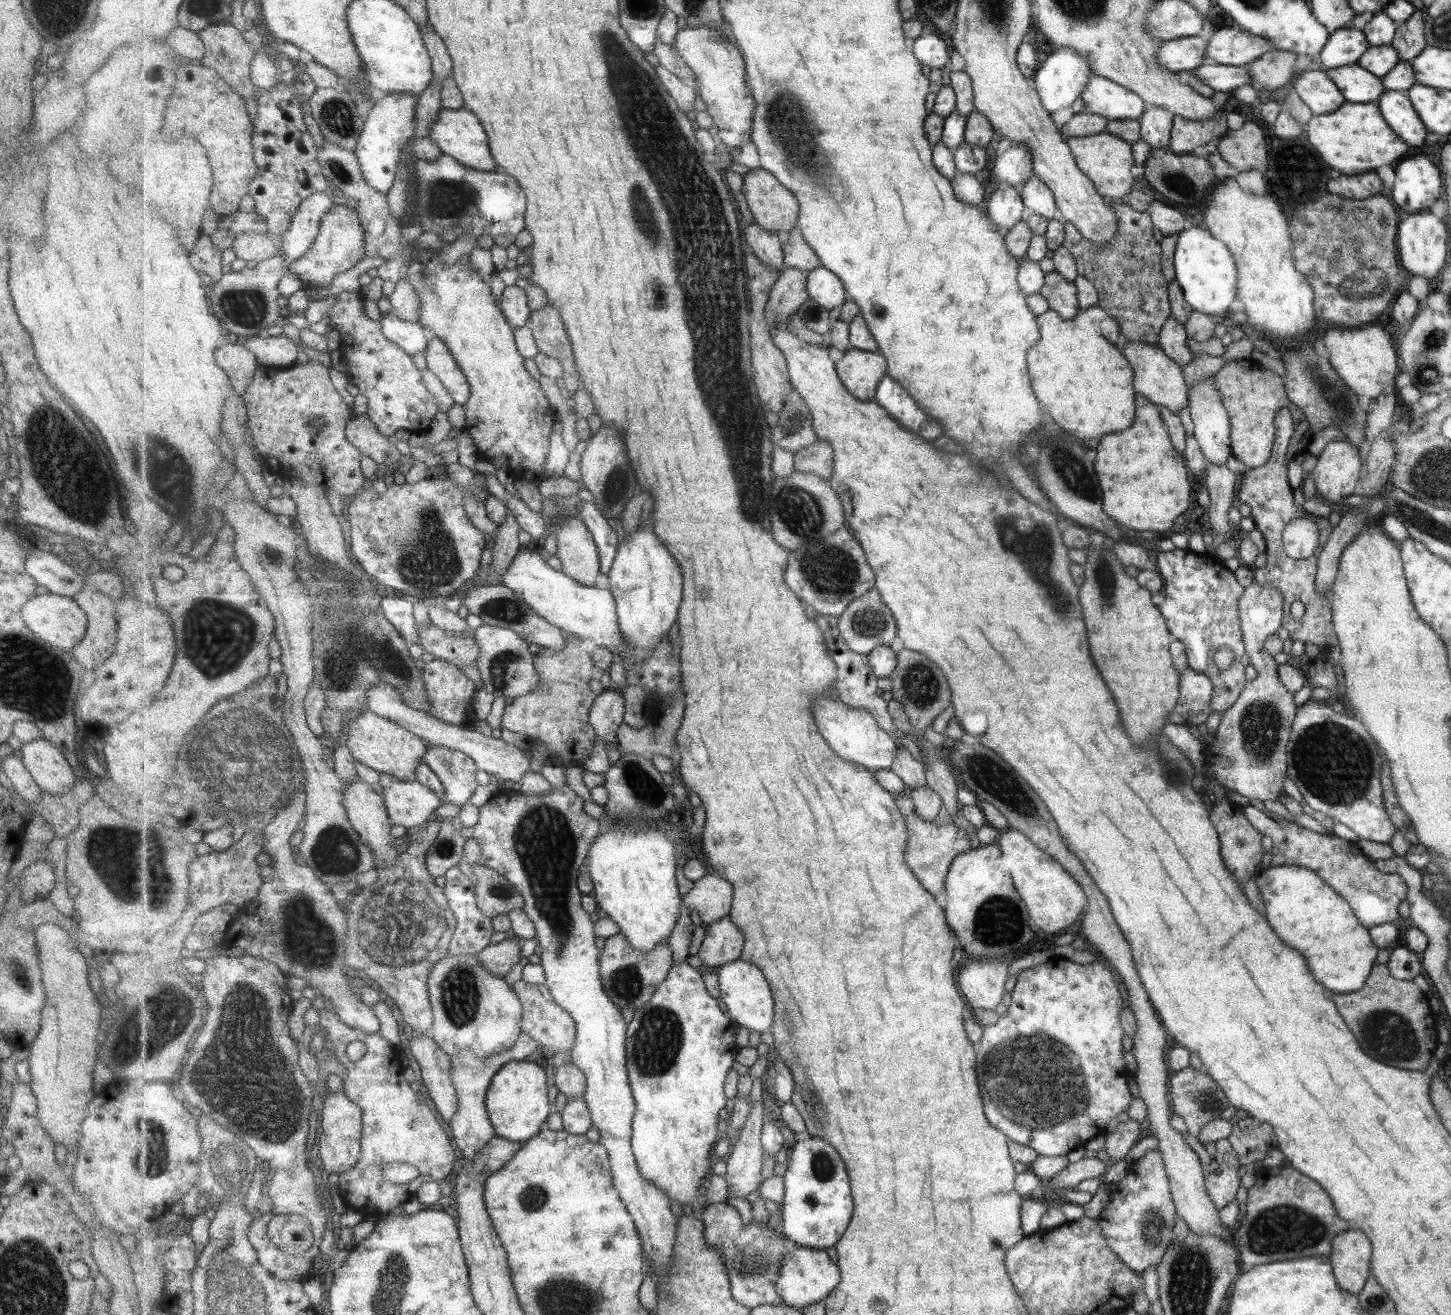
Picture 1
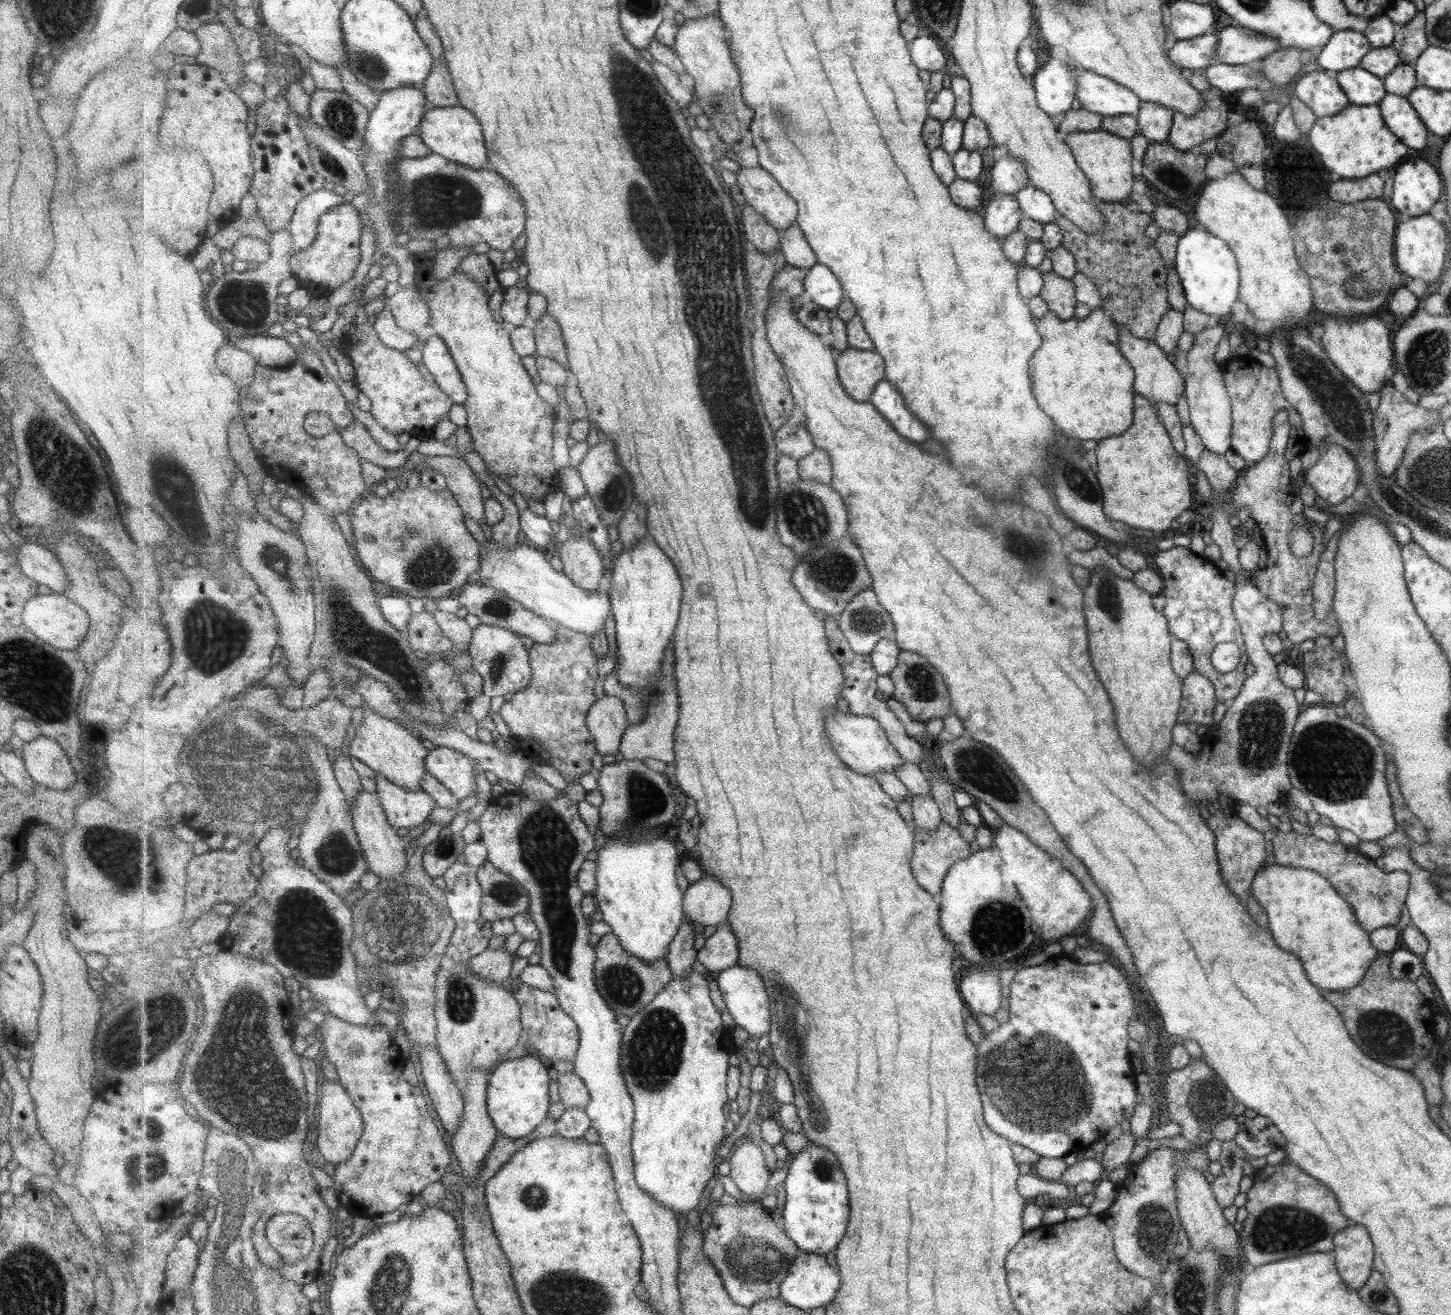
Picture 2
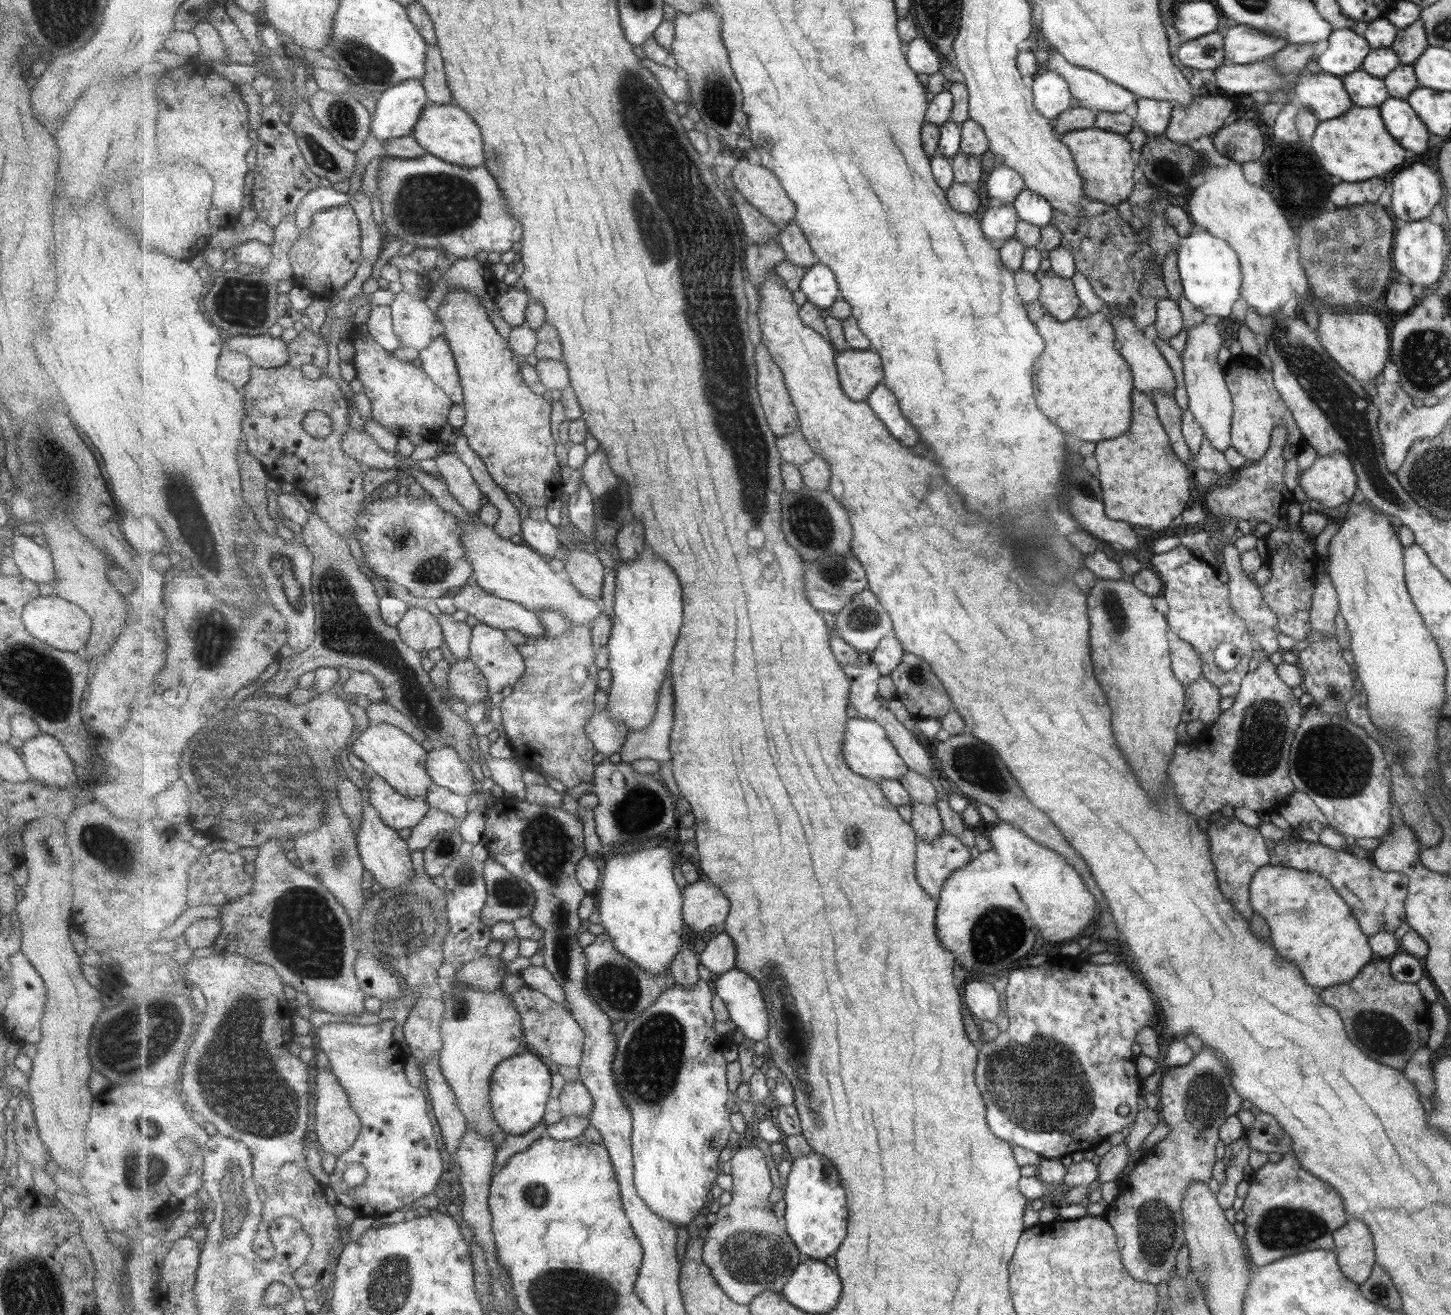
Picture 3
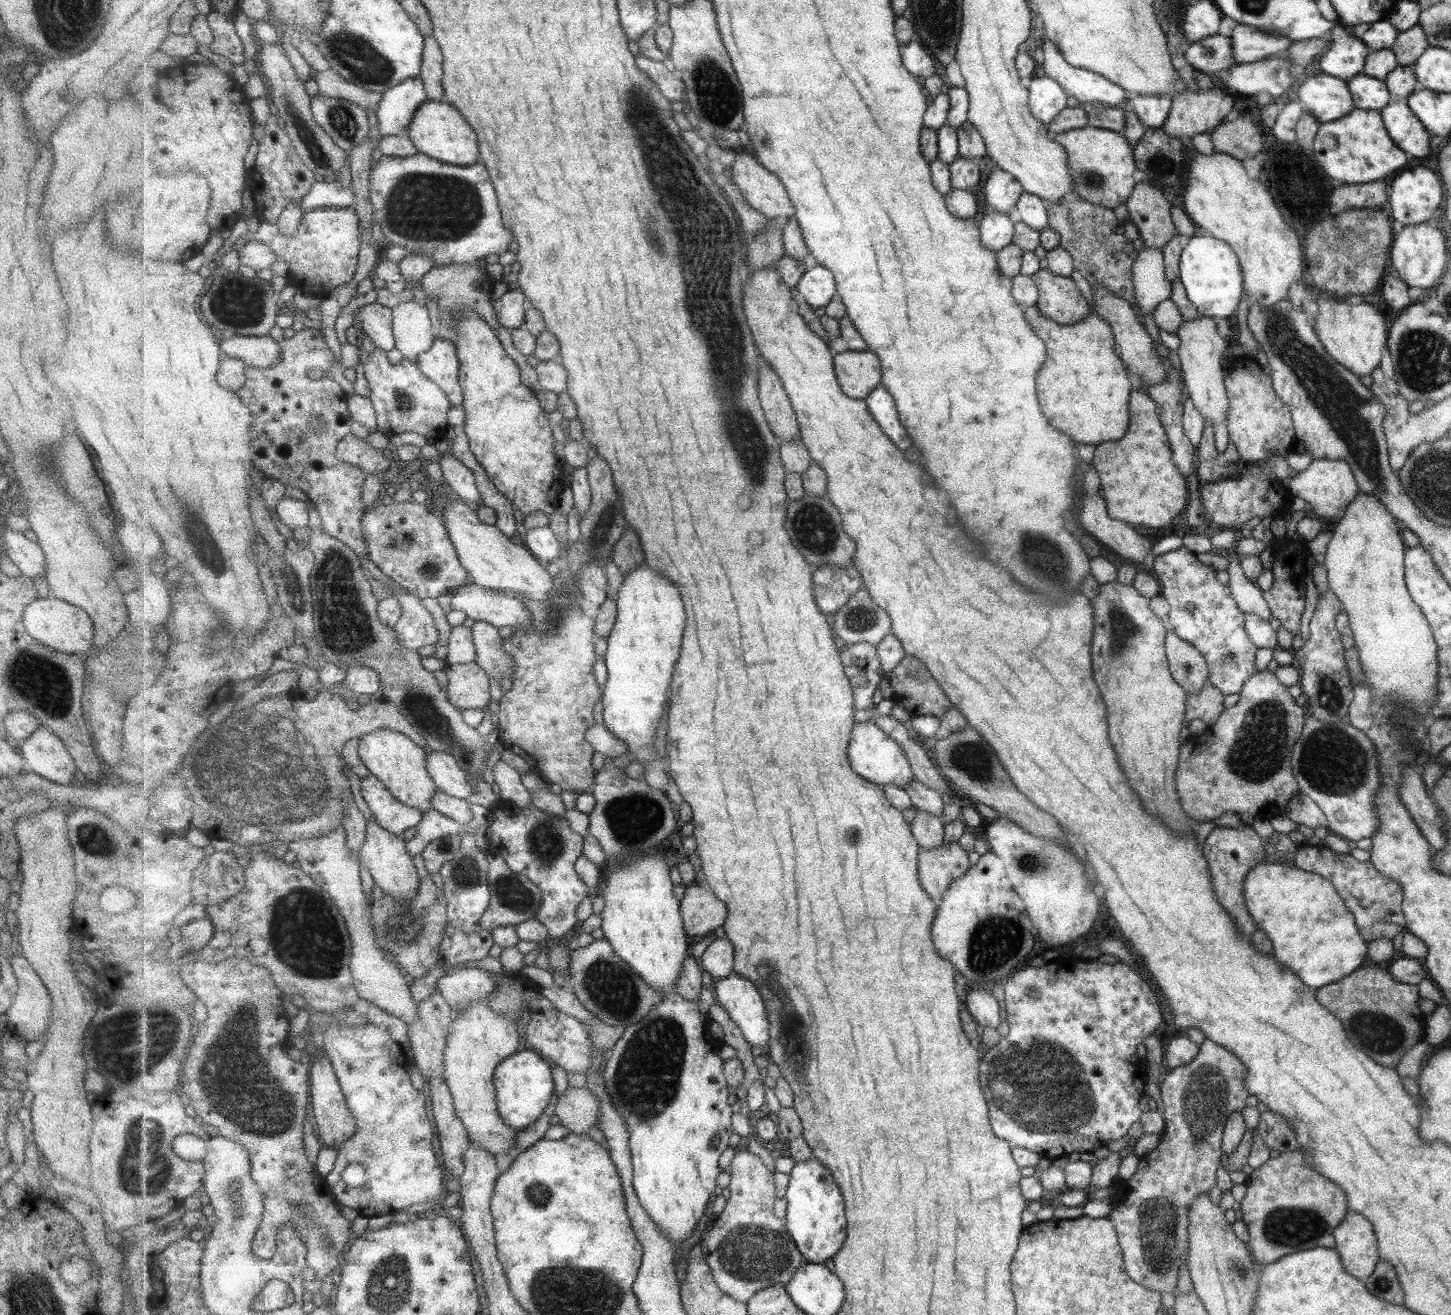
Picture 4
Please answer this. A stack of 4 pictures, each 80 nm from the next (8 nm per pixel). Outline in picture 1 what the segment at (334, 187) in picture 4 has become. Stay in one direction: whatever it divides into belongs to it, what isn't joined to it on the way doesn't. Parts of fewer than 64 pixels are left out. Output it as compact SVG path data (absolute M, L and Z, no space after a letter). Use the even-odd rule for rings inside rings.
M325 191L308 196L299 205L290 229L283 235L284 255L289 268L292 262L311 250L320 233L323 217L329 214L338 202L330 191Z

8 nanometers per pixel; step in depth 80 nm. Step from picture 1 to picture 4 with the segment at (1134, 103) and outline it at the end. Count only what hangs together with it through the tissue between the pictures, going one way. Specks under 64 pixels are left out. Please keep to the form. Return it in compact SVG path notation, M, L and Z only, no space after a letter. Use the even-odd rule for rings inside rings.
M1043 39L1041 50L1038 52L1042 73L1053 77L1061 85L1066 96L1073 96L1079 103L1100 102L1115 107L1130 97L1123 88L1119 88L1119 85L1106 77L1067 64L1059 48L1049 39Z

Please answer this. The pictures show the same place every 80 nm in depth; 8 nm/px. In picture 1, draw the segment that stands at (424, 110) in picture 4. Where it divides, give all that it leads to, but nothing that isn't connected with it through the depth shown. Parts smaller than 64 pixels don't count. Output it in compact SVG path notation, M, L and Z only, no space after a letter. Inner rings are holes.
M441 109L430 126L428 137L442 150L442 154L455 157L455 160L469 168L489 172L500 170L496 166L496 160L491 152L486 129L480 118L471 109Z

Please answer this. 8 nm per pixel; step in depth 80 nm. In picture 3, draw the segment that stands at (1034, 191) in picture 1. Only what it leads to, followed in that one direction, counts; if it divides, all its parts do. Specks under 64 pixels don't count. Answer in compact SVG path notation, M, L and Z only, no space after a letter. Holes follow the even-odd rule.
M1024 189L1012 203L1016 215L1022 221L1039 228L1050 224L1053 208L1035 192Z

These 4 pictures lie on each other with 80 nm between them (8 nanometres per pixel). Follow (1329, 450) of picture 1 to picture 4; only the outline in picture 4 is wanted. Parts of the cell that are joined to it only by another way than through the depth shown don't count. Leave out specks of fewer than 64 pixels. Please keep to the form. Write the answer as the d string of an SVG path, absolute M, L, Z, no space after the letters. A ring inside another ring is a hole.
M1312 459L1304 470L1290 479L1280 480L1280 483L1286 487L1291 497L1302 498L1309 507L1308 515L1318 520L1337 516L1339 510L1346 509L1352 502L1358 487L1353 477L1354 473L1350 465L1344 460Z

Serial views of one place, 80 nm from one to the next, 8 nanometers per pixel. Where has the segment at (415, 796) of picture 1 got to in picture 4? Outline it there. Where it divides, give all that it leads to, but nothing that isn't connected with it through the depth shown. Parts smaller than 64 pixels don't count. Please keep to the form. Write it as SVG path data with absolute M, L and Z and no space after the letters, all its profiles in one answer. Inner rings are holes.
M373 774L360 782L360 792L378 823L399 837L423 820L423 812L397 800L383 781Z

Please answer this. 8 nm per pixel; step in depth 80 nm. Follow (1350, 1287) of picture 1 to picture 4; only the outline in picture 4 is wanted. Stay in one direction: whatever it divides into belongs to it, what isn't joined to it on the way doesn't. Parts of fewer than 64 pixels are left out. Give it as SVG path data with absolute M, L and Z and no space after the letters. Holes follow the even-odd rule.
M1347 1210L1345 1218L1334 1228L1334 1246L1338 1252L1343 1268L1351 1276L1358 1277L1360 1280L1373 1274L1374 1268L1378 1264L1378 1241L1374 1233L1374 1225L1366 1217L1359 1213Z

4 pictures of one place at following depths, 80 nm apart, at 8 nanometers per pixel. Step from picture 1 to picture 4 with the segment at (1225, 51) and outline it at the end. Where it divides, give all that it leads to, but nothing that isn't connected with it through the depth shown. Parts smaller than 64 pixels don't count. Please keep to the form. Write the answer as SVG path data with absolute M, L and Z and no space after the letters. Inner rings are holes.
M1238 24L1230 36L1231 48L1237 63L1250 63L1285 53L1292 43L1284 37L1273 37L1259 32L1258 28Z

